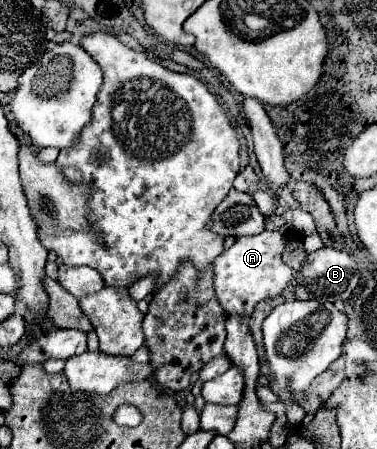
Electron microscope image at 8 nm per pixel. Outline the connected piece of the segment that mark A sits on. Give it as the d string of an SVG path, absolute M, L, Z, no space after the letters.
M263 230L257 236L239 238L229 250L225 250L223 254L219 254L213 260L213 286L215 286L215 294L217 294L217 300L219 300L219 306L223 308L223 314L227 318L229 316L241 316L241 318L249 316L257 302L261 302L265 298L275 298L293 280L293 270L281 262L281 254L283 252L285 252L285 238L281 236L281 232Z

